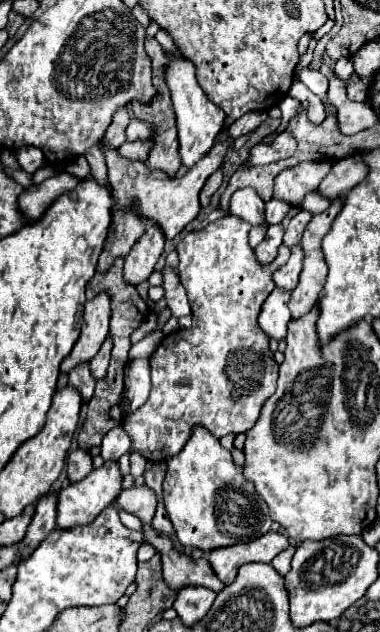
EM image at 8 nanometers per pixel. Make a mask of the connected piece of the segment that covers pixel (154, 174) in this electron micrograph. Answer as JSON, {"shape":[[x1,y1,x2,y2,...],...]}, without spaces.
{"shape":[[218,140,210,148,210,152,206,152,206,156,200,158,182,178,168,176,162,170,150,170,140,160,132,162,132,160,120,158,116,154,116,150,104,150,106,164,108,164,108,178,110,178,110,184,114,190,116,204,126,206,126,204,130,204,132,198,138,198,140,200,140,214,148,216,154,224,158,224,164,230,166,238,174,238,188,222,192,222,198,216,198,212,200,212,200,202,198,202,200,188,204,186,208,176,222,166,228,148,230,148,228,142]]}

